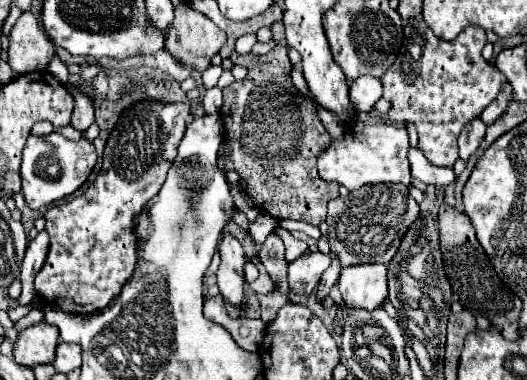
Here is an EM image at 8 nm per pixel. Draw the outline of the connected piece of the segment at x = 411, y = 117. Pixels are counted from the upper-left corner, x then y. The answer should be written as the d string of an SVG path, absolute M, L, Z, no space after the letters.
M419 16L419 18L411 18L411 20L405 22L405 40L403 40L403 46L401 46L401 54L397 56L397 62L391 66L391 70L381 78L381 82L383 82L383 98L391 102L391 110L389 110L389 114L387 114L389 120L391 120L391 122L401 122L401 124L413 122L415 128L417 128L417 134L419 134L419 148L423 150L425 158L427 158L431 164L435 164L435 166L449 166L449 168L451 168L451 166L455 164L455 160L459 158L457 138L459 138L461 130L465 128L467 122L471 122L473 118L479 118L479 116L481 116L481 112L497 98L497 94L501 92L501 86L507 82L507 78L497 70L497 66L495 66L495 64L489 64L489 62L481 56L481 50L483 50L485 44L487 44L485 30L477 30L477 26L475 26L475 28L469 26L469 30L463 30L453 42L445 42L445 40L437 38L437 36L433 34L433 30L429 30L429 26L425 26L425 20L423 20L421 16Z

